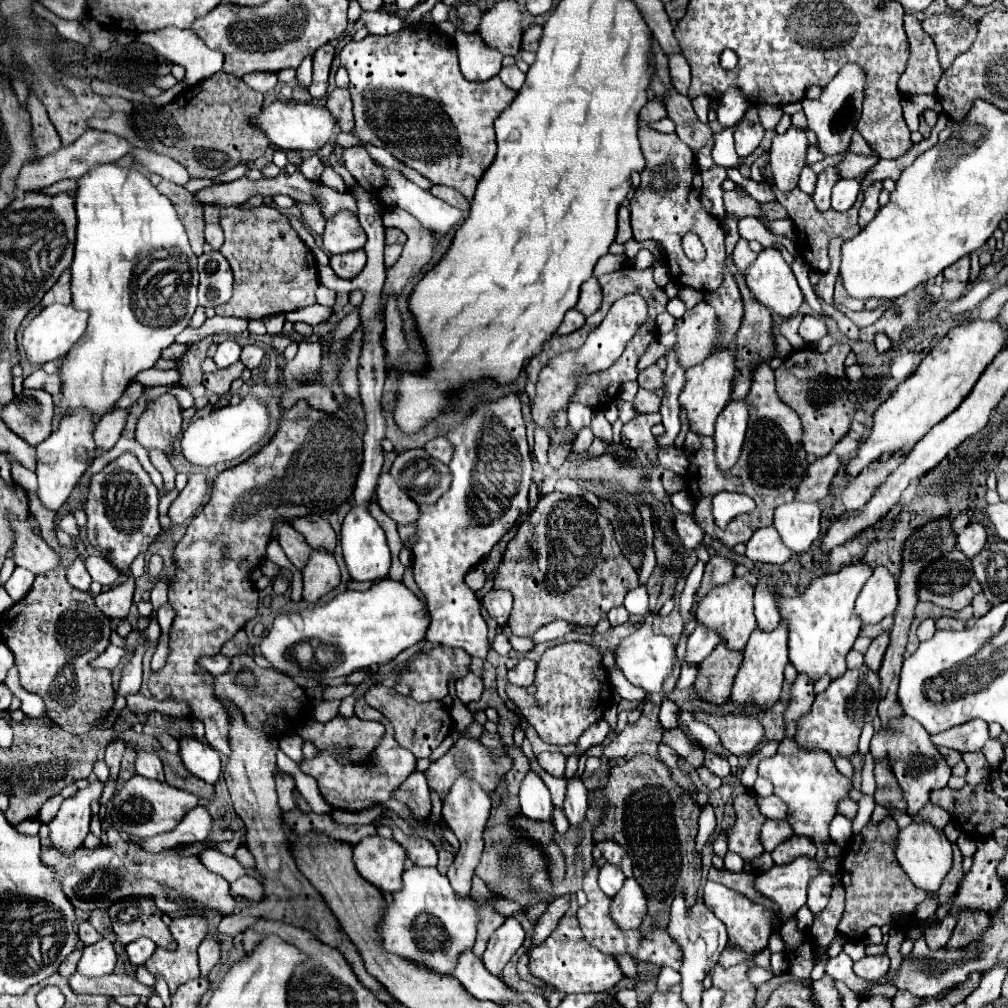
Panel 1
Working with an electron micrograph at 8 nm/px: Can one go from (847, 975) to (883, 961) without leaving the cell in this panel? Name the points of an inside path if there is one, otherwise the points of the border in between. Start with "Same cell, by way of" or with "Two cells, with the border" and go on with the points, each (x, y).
Two cells, with the border (854, 963), (853, 970), (855, 971), (855, 974), (857, 974), (858, 977), (873, 982), (878, 982), (880, 979), (885, 979)

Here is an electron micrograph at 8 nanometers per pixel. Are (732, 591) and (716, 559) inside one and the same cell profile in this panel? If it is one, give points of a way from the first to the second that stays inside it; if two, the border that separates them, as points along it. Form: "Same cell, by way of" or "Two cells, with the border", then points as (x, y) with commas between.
Two cells, with the border (698, 601), (701, 601), (711, 588), (719, 584), (726, 584), (735, 576)

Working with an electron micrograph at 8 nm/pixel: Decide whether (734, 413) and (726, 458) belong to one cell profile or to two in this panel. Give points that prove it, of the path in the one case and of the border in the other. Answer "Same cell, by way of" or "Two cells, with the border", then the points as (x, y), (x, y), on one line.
Same cell, by way of (732, 450)

